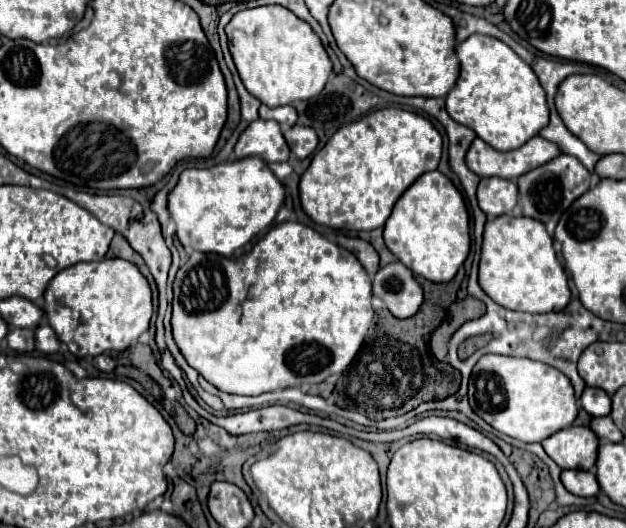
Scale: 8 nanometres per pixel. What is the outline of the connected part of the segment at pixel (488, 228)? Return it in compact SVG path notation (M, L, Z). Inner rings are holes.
M497 216L485 222L479 286L503 308L529 314L561 310L569 302L567 274L557 262L551 236L541 222L525 216Z

